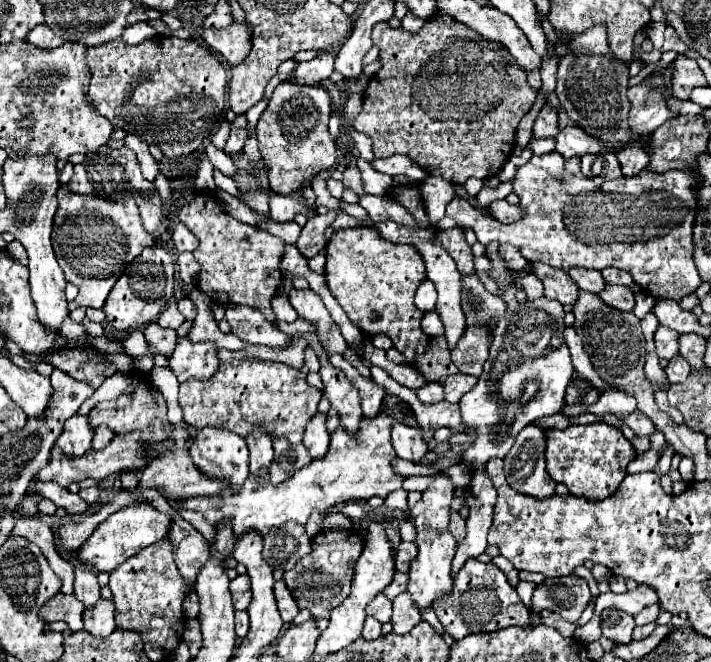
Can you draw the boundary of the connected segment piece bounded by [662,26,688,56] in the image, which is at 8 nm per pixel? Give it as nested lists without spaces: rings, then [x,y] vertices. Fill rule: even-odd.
[[[668,26],[666,28],[666,32],[664,32],[664,46],[662,46],[662,50],[674,50],[676,54],[686,54],[688,56],[688,48],[686,48],[686,44],[678,38],[678,34],[674,32],[674,28],[672,26]]]

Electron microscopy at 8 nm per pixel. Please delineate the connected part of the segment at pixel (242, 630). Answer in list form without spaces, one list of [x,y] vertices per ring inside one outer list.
[[[235,611],[235,634],[243,639],[249,630],[249,616],[247,611]]]

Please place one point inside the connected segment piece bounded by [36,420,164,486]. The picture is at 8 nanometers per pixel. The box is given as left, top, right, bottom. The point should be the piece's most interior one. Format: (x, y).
(127, 452)

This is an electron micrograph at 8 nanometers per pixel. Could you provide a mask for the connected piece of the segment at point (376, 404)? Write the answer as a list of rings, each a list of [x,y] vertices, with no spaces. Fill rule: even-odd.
[[[332,354],[330,356],[330,364],[340,368],[348,380],[352,380],[352,384],[358,388],[360,392],[360,398],[362,398],[362,412],[364,412],[364,418],[374,418],[378,412],[380,412],[380,406],[382,406],[382,396],[384,396],[384,388],[378,386],[376,382],[372,380],[364,380],[358,370],[354,366],[350,366],[344,356],[340,354]]]

